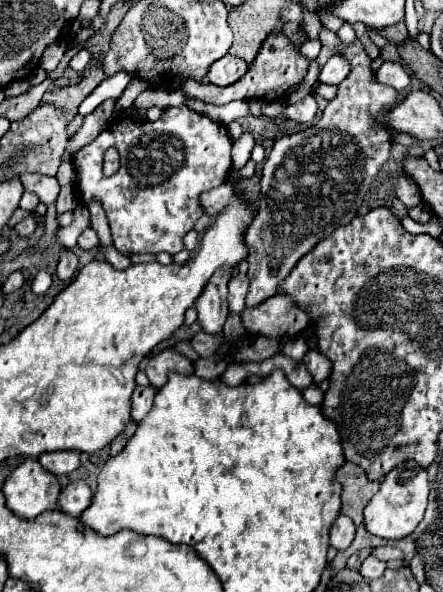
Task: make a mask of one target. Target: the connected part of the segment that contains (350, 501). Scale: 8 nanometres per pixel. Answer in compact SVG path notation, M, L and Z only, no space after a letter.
M343 463L335 479L341 483L341 499L343 499L343 513L347 513L355 525L363 523L363 509L377 493L379 483L367 479L365 471L353 463Z

